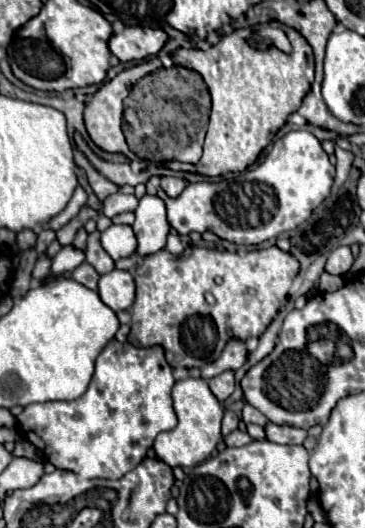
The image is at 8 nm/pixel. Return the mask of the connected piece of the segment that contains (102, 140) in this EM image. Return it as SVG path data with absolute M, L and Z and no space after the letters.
M156 56L152 57L151 60L125 69L121 71L117 77L110 81L105 81L105 83L97 89L97 93L91 97L91 101L85 105L85 127L87 127L87 133L89 133L91 141L93 141L99 149L109 151L109 153L123 153L130 161L138 159L134 153L129 151L129 147L127 147L127 143L125 143L125 137L123 137L123 131L121 131L123 99L128 97L131 83L136 83L145 75L159 68L161 68L161 61Z

